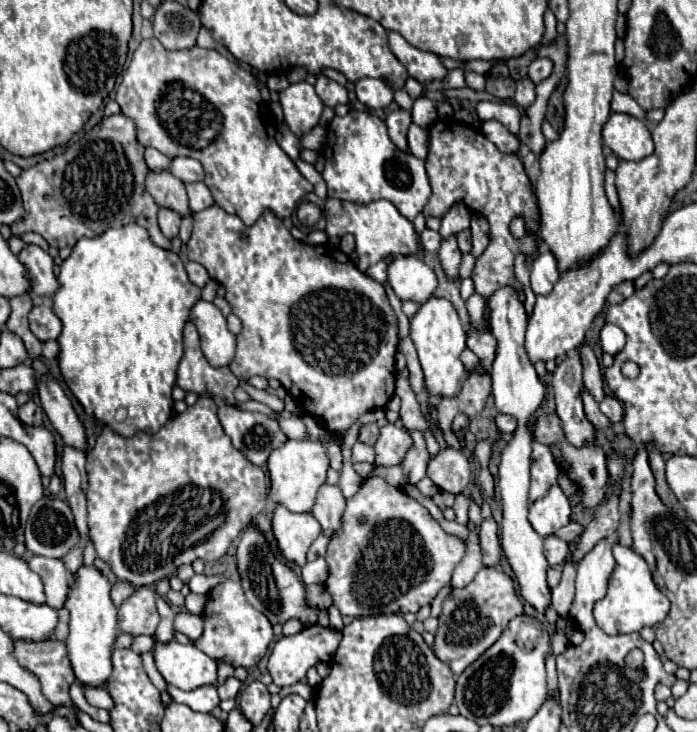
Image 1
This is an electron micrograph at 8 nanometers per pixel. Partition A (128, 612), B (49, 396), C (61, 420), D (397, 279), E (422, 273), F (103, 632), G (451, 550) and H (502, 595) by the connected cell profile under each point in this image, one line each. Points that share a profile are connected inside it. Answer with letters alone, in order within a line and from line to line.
A
B C
D E
F
G
H

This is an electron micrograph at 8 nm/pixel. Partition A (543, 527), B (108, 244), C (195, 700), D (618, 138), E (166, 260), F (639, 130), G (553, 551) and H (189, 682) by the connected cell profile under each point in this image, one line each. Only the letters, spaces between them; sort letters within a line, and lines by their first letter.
A
B E
C
D F
G
H

